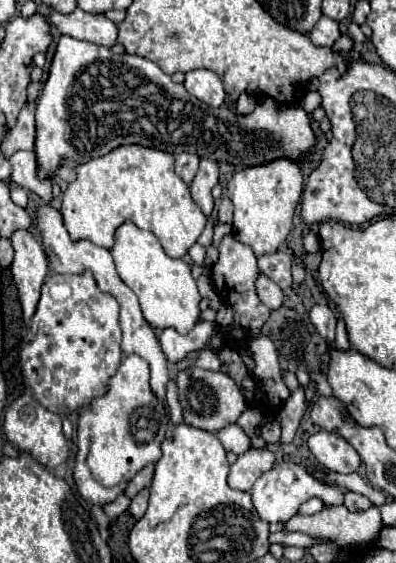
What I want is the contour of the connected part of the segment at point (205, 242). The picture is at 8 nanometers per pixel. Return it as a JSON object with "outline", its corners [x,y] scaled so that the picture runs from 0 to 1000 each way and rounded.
{"outline":[[[523,378],[523,400],[518,400],[508,421],[497,425],[497,432],[513,435],[513,439],[533,439],[538,435],[538,389],[533,389],[533,378]]]}

